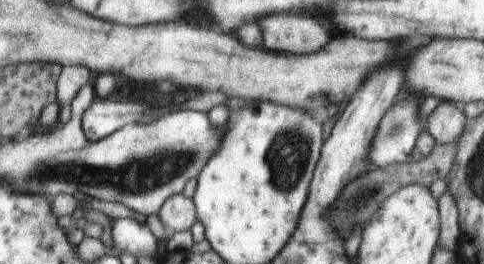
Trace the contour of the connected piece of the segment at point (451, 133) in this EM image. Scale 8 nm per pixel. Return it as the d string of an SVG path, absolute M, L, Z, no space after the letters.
M444 100L427 119L426 129L435 137L438 145L458 141L464 131L467 117L461 105Z

